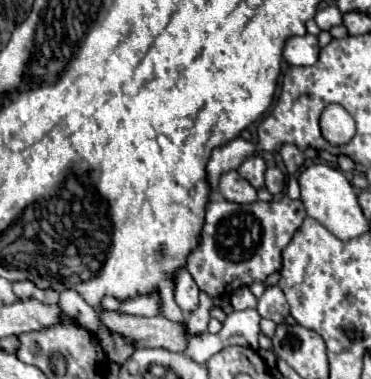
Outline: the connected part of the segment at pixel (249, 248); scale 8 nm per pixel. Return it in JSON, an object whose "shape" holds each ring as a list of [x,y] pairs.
{"shape":[[[284,196],[280,202],[272,200],[252,204],[236,204],[224,198],[214,198],[206,206],[200,242],[188,254],[186,268],[196,280],[198,288],[208,296],[228,296],[256,280],[266,280],[282,266],[282,250],[294,238],[304,218],[306,212],[302,202],[290,200],[288,196]]]}

